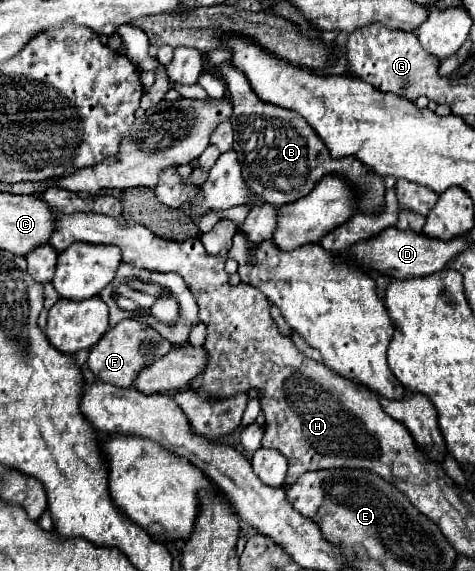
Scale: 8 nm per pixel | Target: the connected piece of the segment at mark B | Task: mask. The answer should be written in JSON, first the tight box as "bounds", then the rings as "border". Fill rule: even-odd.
{"bounds":[215,63,385,209],"border":[[[221,63],[215,67],[215,73],[219,73],[227,83],[227,91],[233,101],[233,117],[231,117],[235,131],[233,149],[239,155],[243,177],[253,193],[263,195],[267,203],[281,207],[311,193],[321,177],[331,173],[341,173],[361,191],[361,195],[363,191],[375,191],[375,209],[383,207],[383,193],[385,193],[383,177],[369,171],[353,157],[333,159],[325,143],[317,139],[317,133],[313,131],[313,127],[309,127],[309,123],[305,123],[305,119],[301,119],[301,115],[261,101],[253,93],[247,77],[239,69],[231,67],[229,63]]]}

